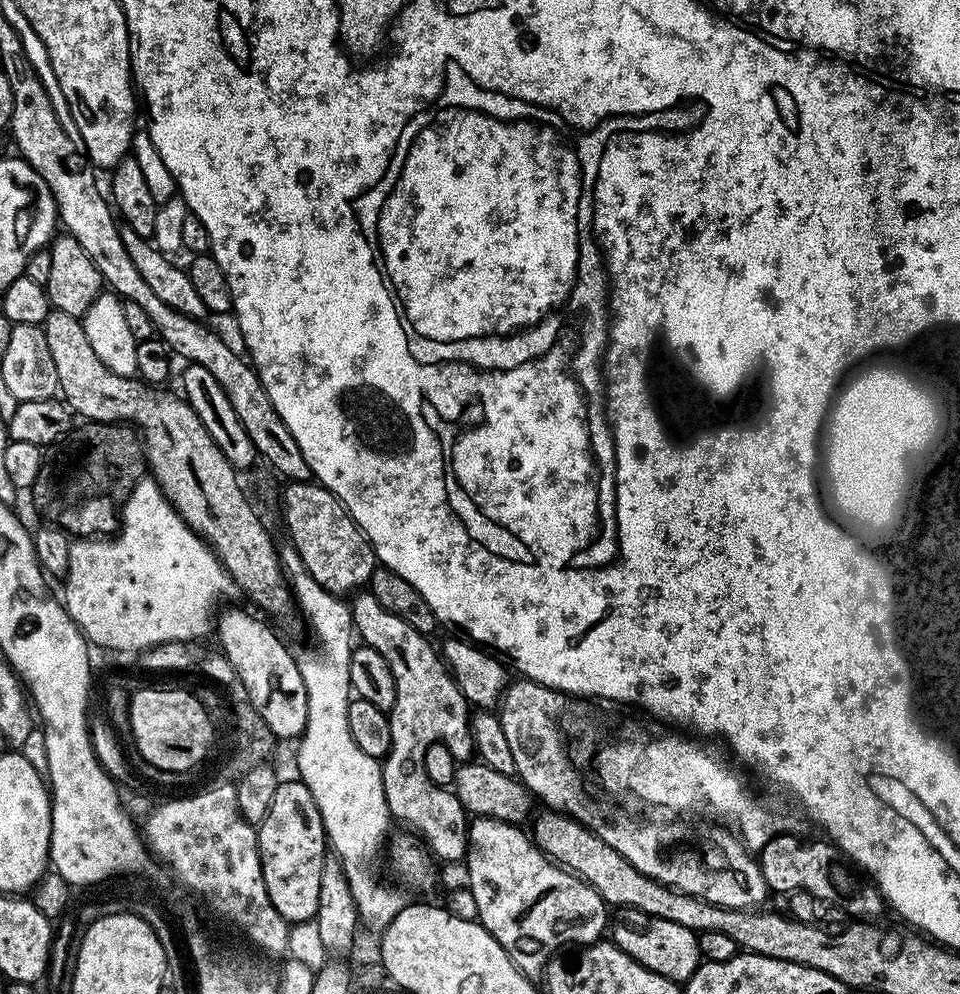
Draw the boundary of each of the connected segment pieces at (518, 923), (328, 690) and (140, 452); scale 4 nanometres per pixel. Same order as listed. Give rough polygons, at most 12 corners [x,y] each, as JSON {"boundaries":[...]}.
{"boundaries":[[[468,826],[476,920],[529,978],[609,927],[523,827]],[[279,554],[316,649],[298,660],[297,773],[359,923],[403,910],[372,869],[390,817],[381,761],[350,734],[352,610]],[[84,422],[44,452],[30,496],[76,538],[119,529],[145,479],[127,422]]]}

